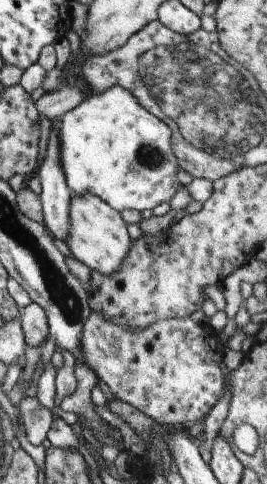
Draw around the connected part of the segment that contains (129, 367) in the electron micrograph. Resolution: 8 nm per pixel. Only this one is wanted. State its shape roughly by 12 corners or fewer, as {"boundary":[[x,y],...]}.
{"boundary":[[91,311],[84,364],[159,425],[203,421],[225,389],[216,331],[130,331]]}

